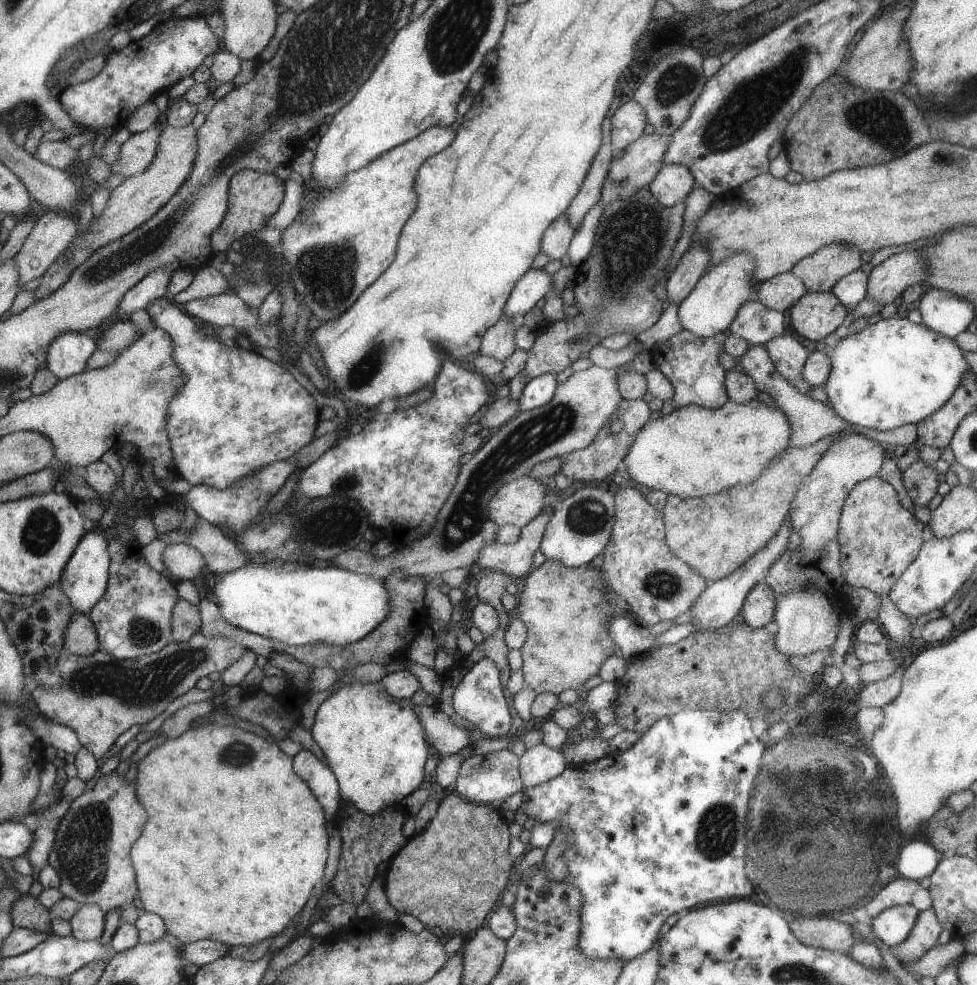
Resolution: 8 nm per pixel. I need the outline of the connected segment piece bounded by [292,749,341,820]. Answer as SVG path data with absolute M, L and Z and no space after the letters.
M301 749L292 756L292 770L309 782L309 788L313 794L317 794L317 800L325 806L325 818L331 820L333 816L340 815L339 794L336 775L323 762L319 761L309 750Z

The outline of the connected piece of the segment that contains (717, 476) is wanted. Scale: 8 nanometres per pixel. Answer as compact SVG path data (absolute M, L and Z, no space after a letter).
M757 397L749 402L725 402L718 409L708 409L699 405L681 406L665 416L653 415L633 438L625 454L627 473L637 484L647 490L661 490L667 495L705 496L725 490L733 484L749 484L760 477L761 470L789 447L792 425L787 415L779 408L761 404Z

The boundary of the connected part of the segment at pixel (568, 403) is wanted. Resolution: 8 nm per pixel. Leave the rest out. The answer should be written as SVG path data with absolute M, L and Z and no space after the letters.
M591 365L575 371L563 382L556 384L549 402L531 410L517 412L497 432L484 439L475 454L460 466L455 488L444 502L429 534L390 552L384 558L375 558L370 552L352 548L331 558L332 566L359 574L373 574L373 578L383 579L395 572L427 578L432 574L461 567L474 569L481 550L491 542L495 543L495 532L499 526L486 518L485 509L495 491L513 479L524 477L540 462L585 448L616 412L621 399L617 369L607 370Z

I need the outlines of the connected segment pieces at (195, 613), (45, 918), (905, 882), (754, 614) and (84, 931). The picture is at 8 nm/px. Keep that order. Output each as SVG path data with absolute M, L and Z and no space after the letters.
M177 597L177 604L172 610L172 641L185 642L195 633L199 633L201 620L197 606Z
M29 892L23 894L14 905L14 921L17 927L41 930L41 932L53 932L54 920L51 920L49 912L43 903Z
M903 877L895 878L891 880L876 892L875 897L871 898L863 910L869 920L873 916L877 916L882 910L888 909L893 905L909 905L911 902L911 896L919 890L922 882L915 882L914 880L909 880Z
M758 582L749 589L740 613L745 622L754 629L761 628L767 622L773 621L776 612L777 594L765 582Z
M98 904L80 906L69 920L72 935L82 941L99 941L107 926L107 914Z

